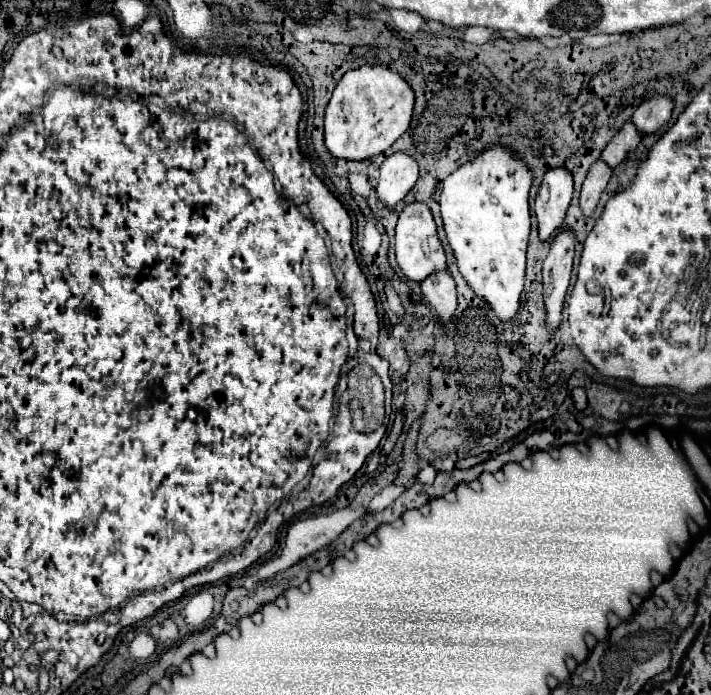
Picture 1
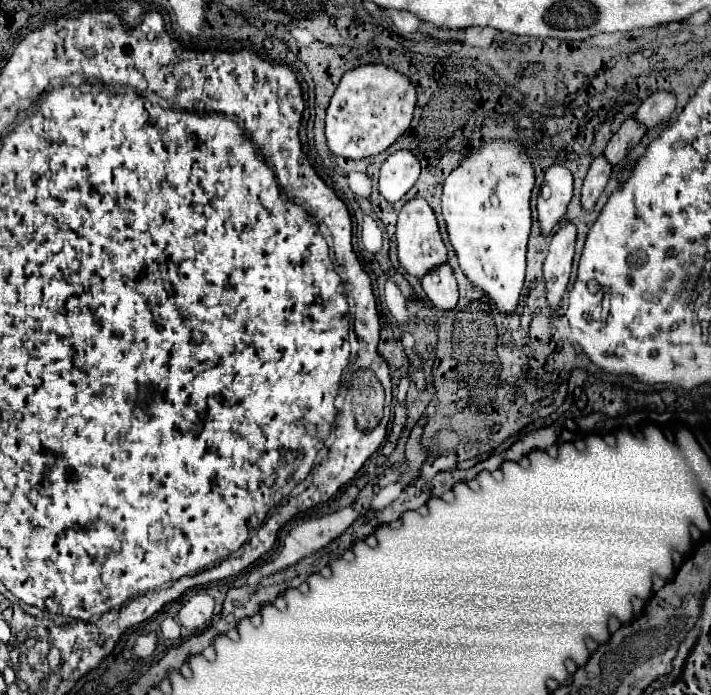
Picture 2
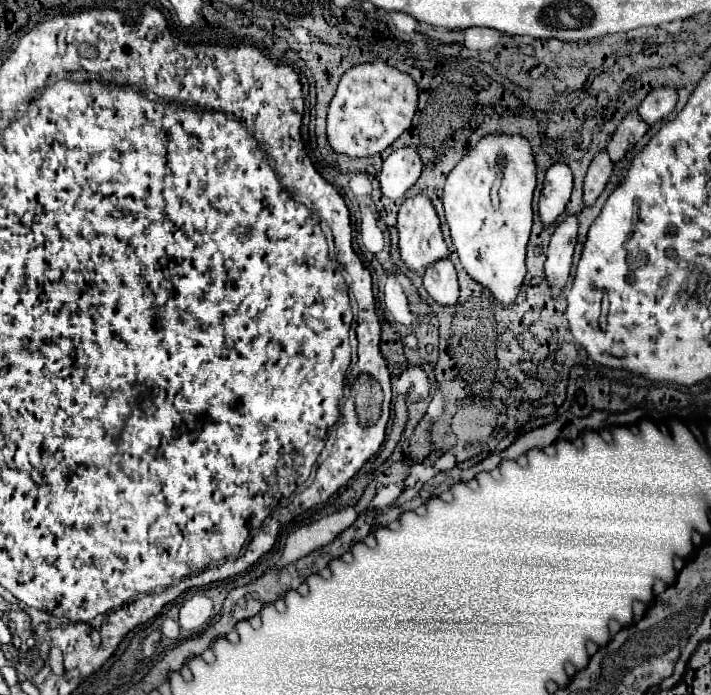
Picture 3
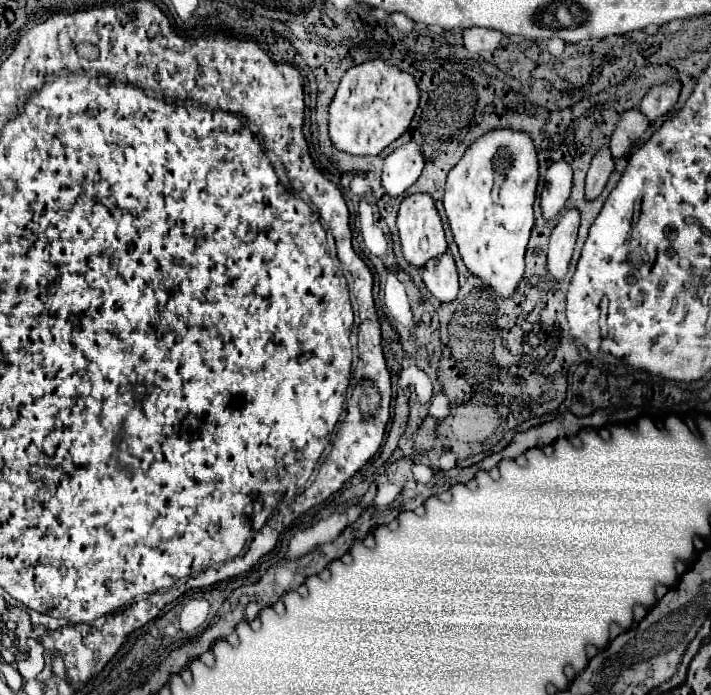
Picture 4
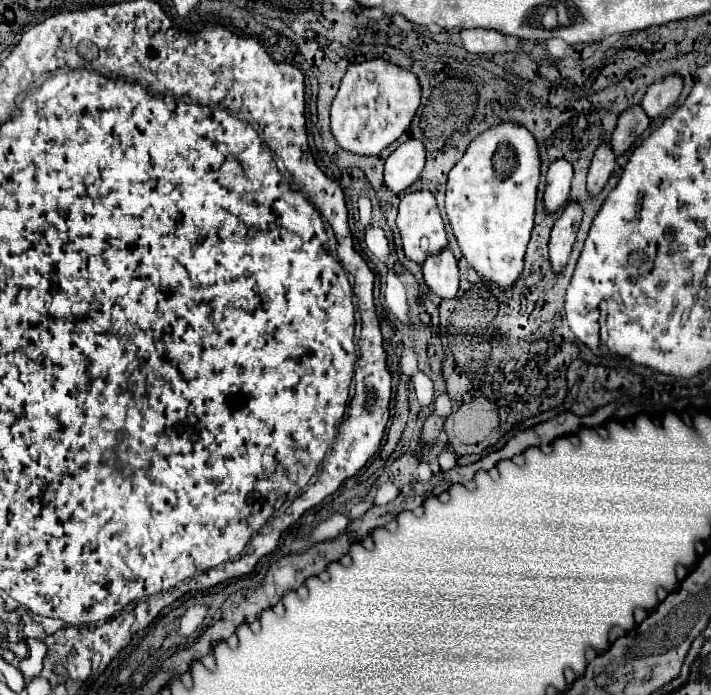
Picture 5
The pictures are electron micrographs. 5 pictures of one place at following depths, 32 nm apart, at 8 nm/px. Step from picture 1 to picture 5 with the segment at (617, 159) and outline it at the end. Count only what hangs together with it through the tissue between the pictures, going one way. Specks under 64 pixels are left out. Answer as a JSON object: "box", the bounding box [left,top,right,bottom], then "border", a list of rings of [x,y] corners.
{"box":[612,106,650,156],"border":[[[630,106],[628,110],[624,110],[612,134],[612,150],[616,152],[616,156],[622,156],[642,136],[648,124],[650,124],[650,118],[640,106]]]}

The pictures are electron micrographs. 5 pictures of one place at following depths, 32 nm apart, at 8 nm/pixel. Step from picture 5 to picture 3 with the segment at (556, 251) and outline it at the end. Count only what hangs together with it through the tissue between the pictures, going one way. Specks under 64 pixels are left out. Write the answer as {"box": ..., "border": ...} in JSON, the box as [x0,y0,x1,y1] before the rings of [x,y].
{"box":[546,214,578,296],"border":[[[566,214],[550,238],[548,260],[546,260],[546,278],[552,284],[554,296],[558,296],[558,292],[562,290],[562,284],[566,284],[566,280],[570,276],[576,234],[578,234],[578,216]]]}

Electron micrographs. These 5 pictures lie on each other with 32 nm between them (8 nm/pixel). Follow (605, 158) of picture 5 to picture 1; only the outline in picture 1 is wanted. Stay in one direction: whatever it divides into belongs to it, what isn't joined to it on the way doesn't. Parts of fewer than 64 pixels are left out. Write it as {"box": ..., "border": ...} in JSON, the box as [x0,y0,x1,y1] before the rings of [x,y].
{"box":[580,160,612,216],"border":[[[596,160],[592,164],[592,168],[588,170],[588,176],[586,176],[584,184],[582,184],[582,194],[580,194],[580,208],[582,208],[582,212],[586,216],[594,212],[594,208],[596,208],[596,204],[600,200],[600,194],[604,192],[610,176],[612,176],[612,170],[602,160]]]}

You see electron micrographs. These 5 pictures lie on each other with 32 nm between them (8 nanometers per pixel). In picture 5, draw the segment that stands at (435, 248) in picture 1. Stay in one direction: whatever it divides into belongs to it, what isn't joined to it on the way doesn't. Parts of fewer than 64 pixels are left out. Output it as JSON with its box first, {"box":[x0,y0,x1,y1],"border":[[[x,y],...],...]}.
{"box":[396,190,448,264],"border":[[[416,190],[416,192],[408,192],[402,196],[396,224],[398,224],[398,230],[402,234],[404,252],[412,262],[422,264],[422,260],[426,260],[426,256],[430,256],[432,252],[440,252],[448,244],[444,222],[442,222],[436,198],[428,190]]]}

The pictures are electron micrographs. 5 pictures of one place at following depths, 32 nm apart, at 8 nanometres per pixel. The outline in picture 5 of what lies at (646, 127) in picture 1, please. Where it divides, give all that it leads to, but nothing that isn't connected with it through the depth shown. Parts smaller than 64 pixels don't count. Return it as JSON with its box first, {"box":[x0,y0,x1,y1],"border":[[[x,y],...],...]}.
{"box":[642,74,682,118],"border":[[[670,74],[660,82],[654,82],[648,86],[648,92],[642,100],[642,108],[648,112],[650,118],[656,118],[678,100],[680,90],[682,90],[682,76]]]}

